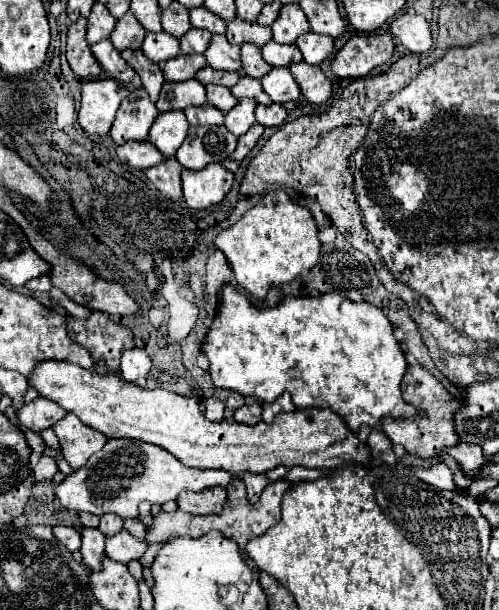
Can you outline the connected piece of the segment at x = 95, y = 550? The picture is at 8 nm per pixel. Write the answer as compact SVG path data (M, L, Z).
M79 521L73 523L75 531L81 535L81 555L89 569L101 569L101 555L105 553L105 537L95 527L83 527Z

